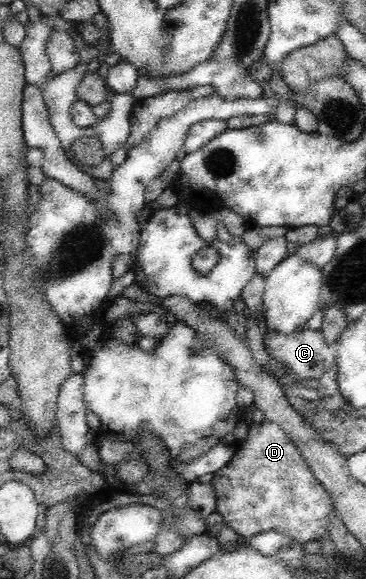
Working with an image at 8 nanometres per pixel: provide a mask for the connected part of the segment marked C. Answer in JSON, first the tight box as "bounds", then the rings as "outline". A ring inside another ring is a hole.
{"bounds":[263,325,337,381],"outline":[[[264,325],[263,331],[267,353],[281,365],[286,366],[294,378],[300,381],[304,379],[316,379],[318,381],[324,372],[328,372],[334,366],[334,360],[337,360],[333,346],[325,342],[320,329],[311,330],[308,327],[305,330],[296,330],[292,334],[281,334]]]}

